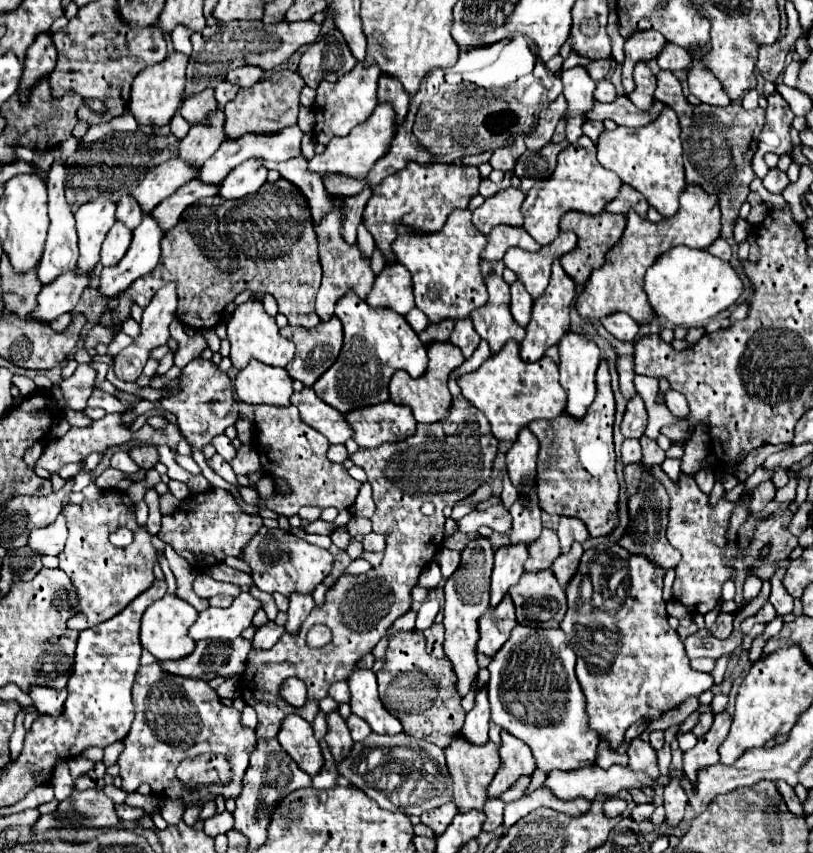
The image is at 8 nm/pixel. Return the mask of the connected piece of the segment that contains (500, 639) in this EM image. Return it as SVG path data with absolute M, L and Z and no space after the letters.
M505 595L497 607L489 607L487 613L479 619L481 639L477 643L477 651L493 657L493 653L497 653L501 645L505 645L505 637L509 637L513 625L517 625L513 601L509 595Z

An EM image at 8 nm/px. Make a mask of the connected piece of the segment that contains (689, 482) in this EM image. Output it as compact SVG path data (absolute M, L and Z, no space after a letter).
M633 463L625 467L625 481L627 481L627 493L635 493L637 483L641 477L651 475L655 479L659 479L669 497L671 497L671 511L669 511L669 527L667 527L667 539L669 543L681 551L683 559L677 563L675 571L675 583L673 583L673 599L681 601L691 613L701 613L705 615L707 611L711 611L717 603L717 599L721 597L721 585L727 579L733 579L733 569L723 565L723 551L727 547L727 525L729 525L729 517L731 511L735 507L735 503L729 503L725 499L721 499L717 503L717 507L709 507L707 505L707 495L701 493L701 489L697 487L693 477L681 475L679 485L673 485L669 481L669 477L663 473L663 469L659 467L651 467L649 471L645 471L641 467L641 463Z

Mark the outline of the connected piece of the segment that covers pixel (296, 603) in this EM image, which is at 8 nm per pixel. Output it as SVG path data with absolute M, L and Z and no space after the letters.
M301 593L289 595L289 611L287 611L289 619L287 619L285 629L295 635L295 633L299 631L301 623L303 623L303 621L307 619L307 615L311 613L313 607L315 607L315 605L313 605L313 597L311 597L311 595L301 595Z

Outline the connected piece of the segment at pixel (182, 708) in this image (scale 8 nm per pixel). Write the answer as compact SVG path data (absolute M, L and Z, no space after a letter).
M159 663L139 667L133 685L133 705L135 721L129 735L125 737L125 751L119 757L121 767L121 789L137 791L141 783L149 783L155 795L165 795L173 801L183 799L183 807L193 801L207 803L203 797L187 795L183 785L175 779L177 765L191 755L203 753L223 753L231 759L233 781L229 785L213 787L223 799L237 799L243 789L243 777L249 765L249 755L257 745L257 735L253 729L241 723L241 713L235 707L225 707L219 695L205 683L189 677L177 677L163 673Z

